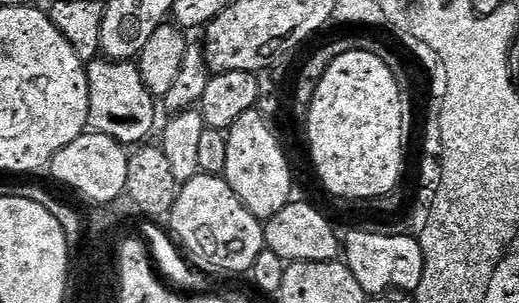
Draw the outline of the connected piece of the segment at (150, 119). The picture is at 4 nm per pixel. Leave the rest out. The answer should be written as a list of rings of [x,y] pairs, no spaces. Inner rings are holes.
[[[100,56],[86,63],[86,68],[89,84],[87,120],[90,129],[96,134],[117,140],[124,148],[146,143],[155,126],[157,99],[149,92],[149,88],[145,88],[145,80],[141,80],[138,65],[134,61],[113,62],[106,56]]]

